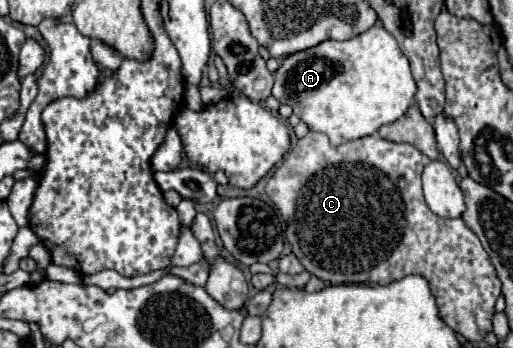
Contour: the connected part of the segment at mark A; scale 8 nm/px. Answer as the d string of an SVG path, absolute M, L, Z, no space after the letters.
M375 24L373 28L351 40L343 40L343 42L325 40L315 48L297 52L285 58L281 62L281 68L273 76L275 76L273 96L281 104L289 104L293 112L309 126L311 132L327 134L333 146L355 138L371 136L383 124L391 124L399 120L411 106L411 100L417 92L407 56L399 50L397 40L381 24Z

